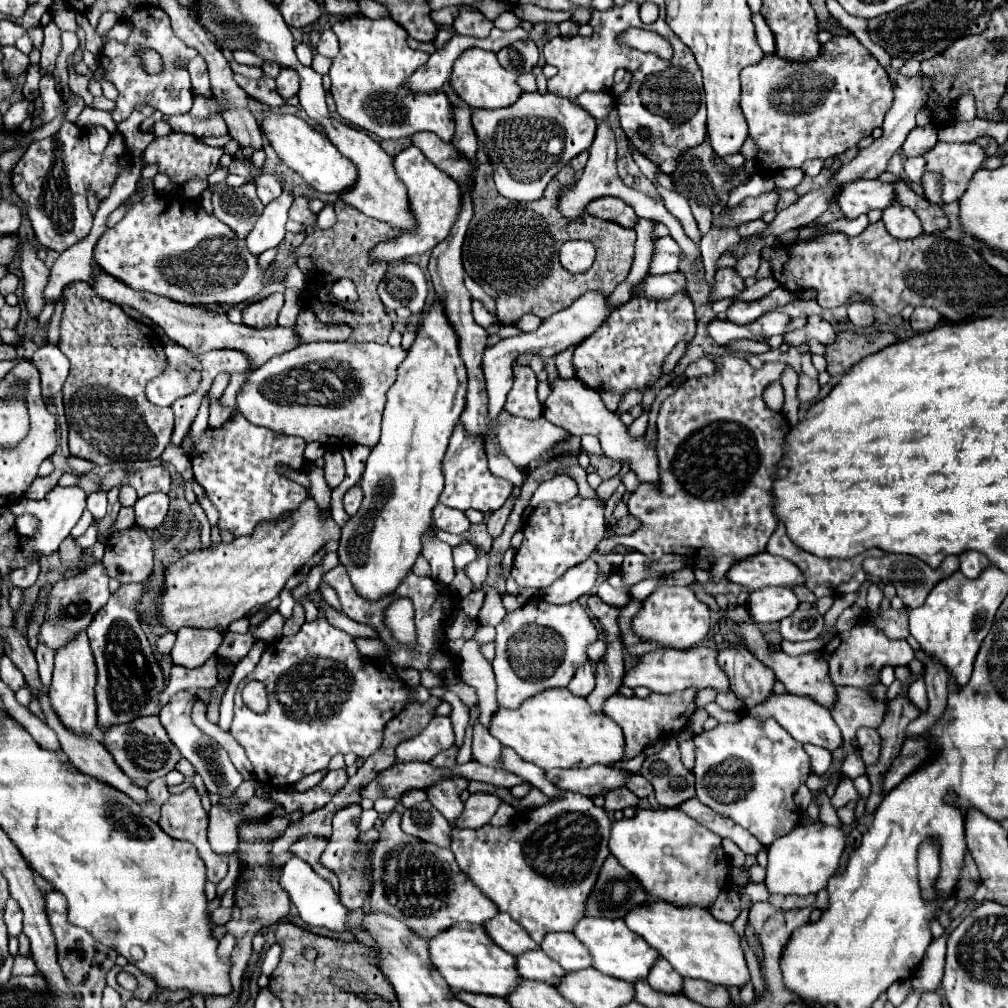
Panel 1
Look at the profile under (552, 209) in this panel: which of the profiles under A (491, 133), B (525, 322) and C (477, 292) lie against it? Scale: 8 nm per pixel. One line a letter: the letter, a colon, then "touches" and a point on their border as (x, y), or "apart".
A: touches (513, 199)
B: touches (528, 313)
C: touches (484, 291)

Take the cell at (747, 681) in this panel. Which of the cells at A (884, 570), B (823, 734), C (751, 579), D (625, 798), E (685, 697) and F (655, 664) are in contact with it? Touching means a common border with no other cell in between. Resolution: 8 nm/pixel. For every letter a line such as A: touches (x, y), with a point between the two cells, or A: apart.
A: apart
B: touches (760, 703)
C: apart
D: apart
E: apart
F: touches (725, 670)

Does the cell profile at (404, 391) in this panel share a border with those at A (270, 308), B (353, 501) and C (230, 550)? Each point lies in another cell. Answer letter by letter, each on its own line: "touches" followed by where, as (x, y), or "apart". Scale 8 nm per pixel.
A: apart
B: touches (361, 501)
C: touches (338, 538)

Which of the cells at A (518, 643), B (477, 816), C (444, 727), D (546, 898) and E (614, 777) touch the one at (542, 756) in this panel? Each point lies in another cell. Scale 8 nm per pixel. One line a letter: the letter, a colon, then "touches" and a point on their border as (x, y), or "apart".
A: touches (531, 697)
B: apart
C: apart
D: touches (522, 758)
E: touches (577, 767)

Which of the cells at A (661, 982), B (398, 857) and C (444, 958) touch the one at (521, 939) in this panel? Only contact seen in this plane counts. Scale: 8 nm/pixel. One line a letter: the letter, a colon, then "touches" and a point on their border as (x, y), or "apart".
A: apart
B: touches (492, 918)
C: touches (496, 943)

